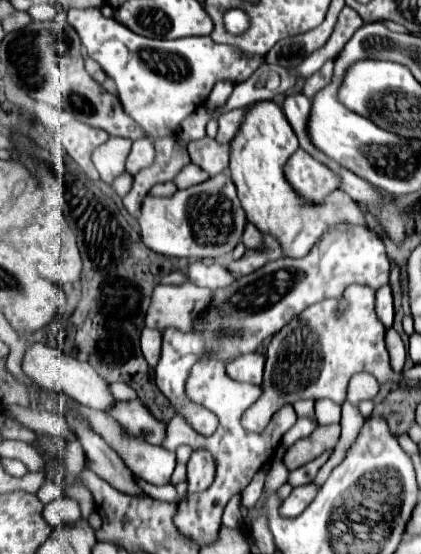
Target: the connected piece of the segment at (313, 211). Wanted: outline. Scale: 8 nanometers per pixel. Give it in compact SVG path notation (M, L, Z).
M259 101L245 109L245 119L239 131L235 133L229 151L231 179L237 187L247 219L251 219L251 223L255 223L259 231L273 233L273 237L281 243L287 257L307 255L313 243L325 231L325 227L333 223L351 221L365 225L363 213L347 193L335 191L323 207L315 207L313 203L301 199L293 191L293 187L289 187L283 175L283 165L297 147L297 135L289 127L283 109L275 101Z

